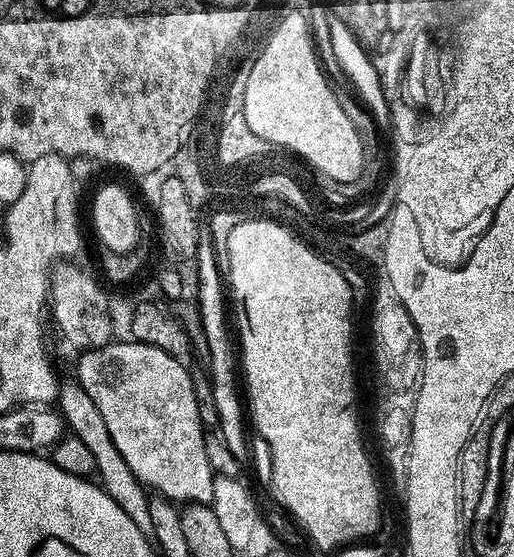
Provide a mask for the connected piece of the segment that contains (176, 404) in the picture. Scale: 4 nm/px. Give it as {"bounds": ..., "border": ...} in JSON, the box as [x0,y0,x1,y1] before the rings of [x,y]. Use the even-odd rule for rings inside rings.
{"bounds":[74,341,214,504],"border":[[[111,341],[104,347],[85,350],[79,357],[81,359],[74,373],[75,378],[79,380],[82,389],[90,395],[90,400],[94,401],[94,405],[106,421],[110,437],[133,471],[134,477],[145,488],[171,501],[184,499],[183,501],[211,504],[214,476],[210,469],[210,461],[206,461],[205,428],[199,421],[189,368],[174,361],[170,353],[162,353],[162,349],[154,345],[135,341]]]}

